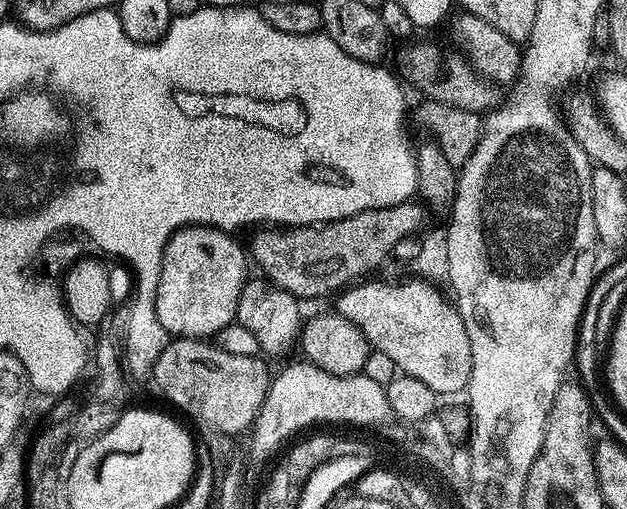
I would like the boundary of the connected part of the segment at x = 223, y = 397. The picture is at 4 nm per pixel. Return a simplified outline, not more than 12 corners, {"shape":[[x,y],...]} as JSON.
{"shape":[[176,338],[151,377],[233,436],[266,400],[269,363]]}

